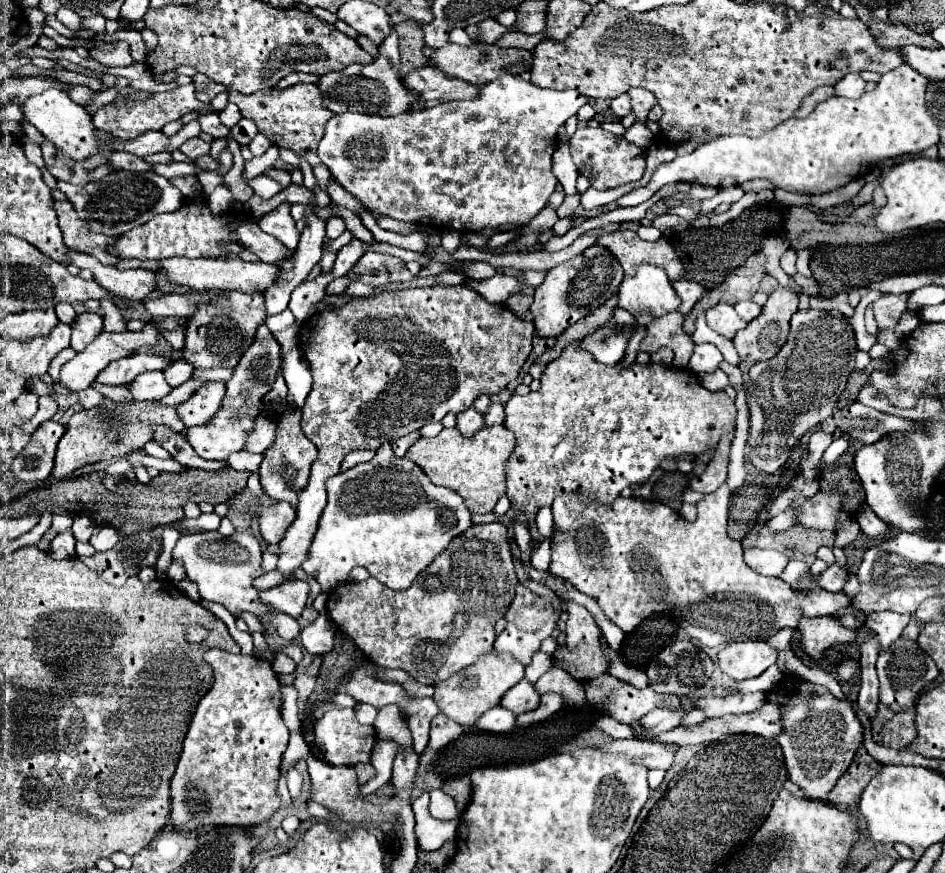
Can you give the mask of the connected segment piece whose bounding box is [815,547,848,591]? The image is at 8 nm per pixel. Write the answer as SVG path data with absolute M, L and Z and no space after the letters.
M835 547L833 553L835 555L834 565L831 565L831 567L829 567L819 579L815 579L815 581L817 581L821 587L829 589L829 591L841 591L848 579L848 574L845 570L847 559L843 549L839 549L839 547Z

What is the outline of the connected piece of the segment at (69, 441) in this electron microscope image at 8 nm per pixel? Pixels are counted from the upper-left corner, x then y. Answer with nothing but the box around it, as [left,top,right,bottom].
[51,399,183,479]

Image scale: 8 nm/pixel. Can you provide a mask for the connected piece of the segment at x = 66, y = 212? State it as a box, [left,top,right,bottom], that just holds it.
[55,201,117,265]

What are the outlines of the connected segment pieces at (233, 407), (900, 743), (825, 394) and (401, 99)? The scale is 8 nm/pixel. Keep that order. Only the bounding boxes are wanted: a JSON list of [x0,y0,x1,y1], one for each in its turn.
[[187,325,281,461],[879,707,915,749],[745,309,857,473],[319,31,417,117]]

